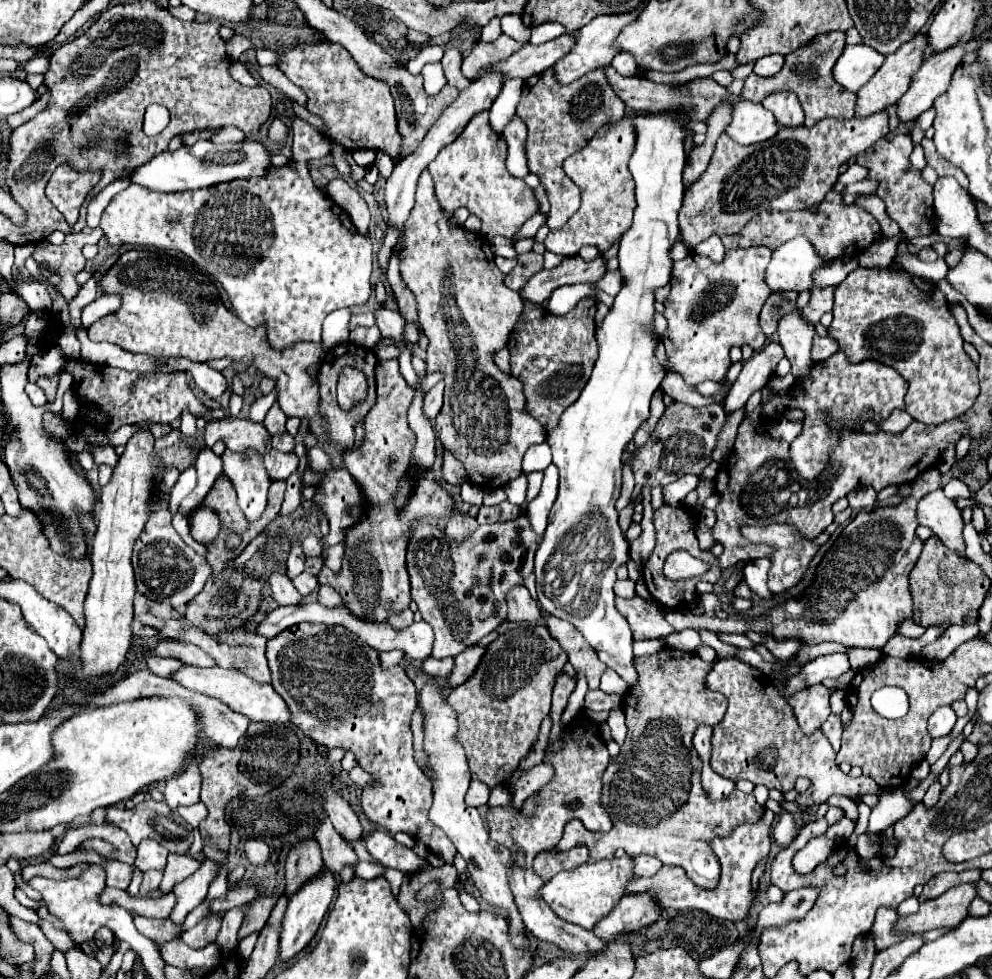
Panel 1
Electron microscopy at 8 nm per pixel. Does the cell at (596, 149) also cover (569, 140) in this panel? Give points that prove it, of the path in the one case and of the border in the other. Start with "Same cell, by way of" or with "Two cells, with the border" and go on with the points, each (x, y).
Two cells, with the border (563, 167), (564, 161), (568, 157), (580, 152), (580, 149), (586, 147), (601, 128), (610, 127), (610, 125)

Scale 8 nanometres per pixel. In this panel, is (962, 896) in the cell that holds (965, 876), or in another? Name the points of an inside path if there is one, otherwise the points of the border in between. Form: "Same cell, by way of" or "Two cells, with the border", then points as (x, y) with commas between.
Two cells, with the border (919, 903), (935, 899), (936, 897), (942, 895), (942, 893), (948, 892), (948, 889), (951, 889), (952, 887), (957, 887), (968, 883), (974, 884)

